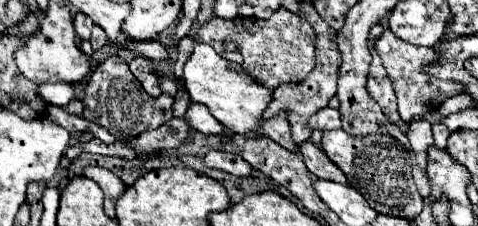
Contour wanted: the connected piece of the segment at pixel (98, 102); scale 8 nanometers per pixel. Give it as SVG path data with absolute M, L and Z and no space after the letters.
M110 56L100 62L84 90L84 112L82 118L106 128L116 140L132 140L148 130L154 130L172 118L174 96L166 94L168 100L160 102L144 92L140 82L128 70L128 64L120 56Z

